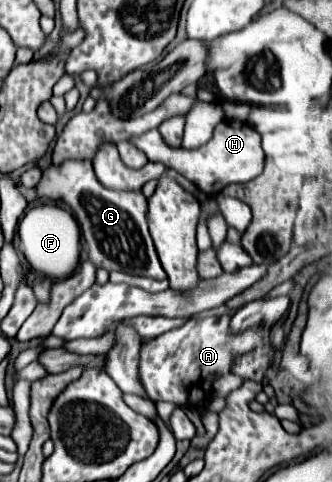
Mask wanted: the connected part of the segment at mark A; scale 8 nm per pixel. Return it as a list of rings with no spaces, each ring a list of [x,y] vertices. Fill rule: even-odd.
[[[229,315],[191,319],[179,329],[171,329],[141,349],[139,377],[147,395],[153,401],[171,401],[177,407],[201,407],[211,395],[211,385],[217,377],[231,371],[235,355],[251,351],[265,341],[261,329],[249,329],[241,335],[229,335]]]

